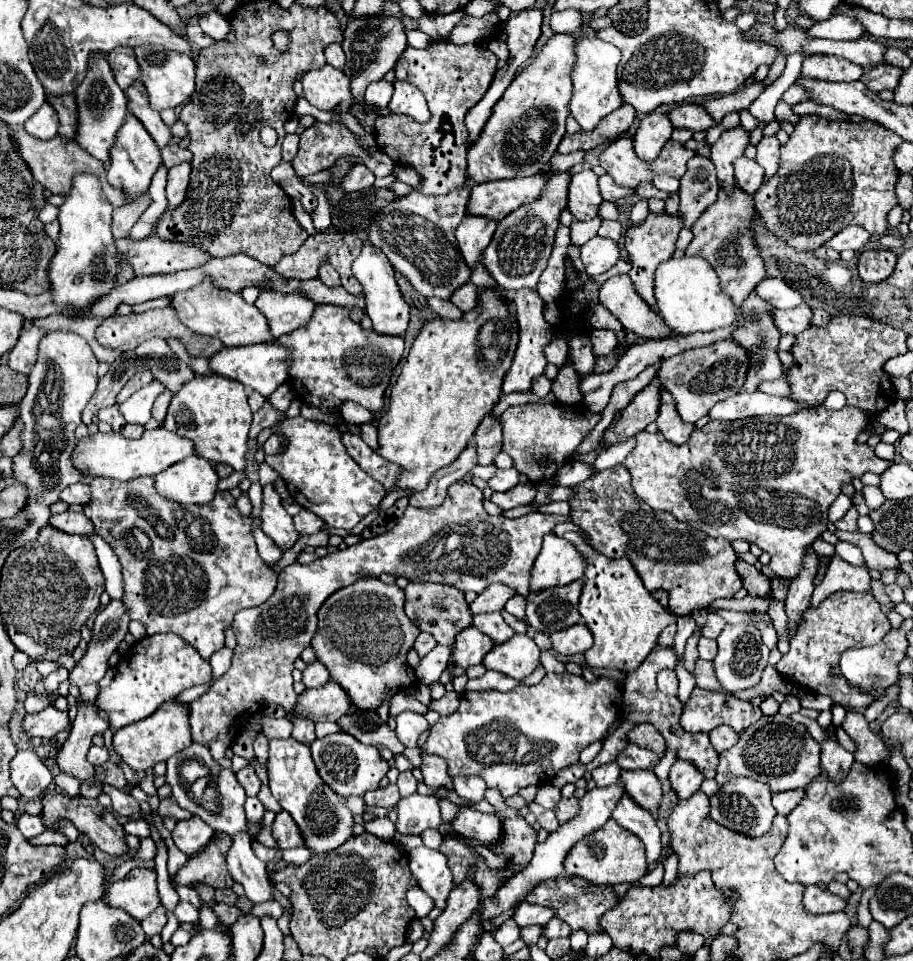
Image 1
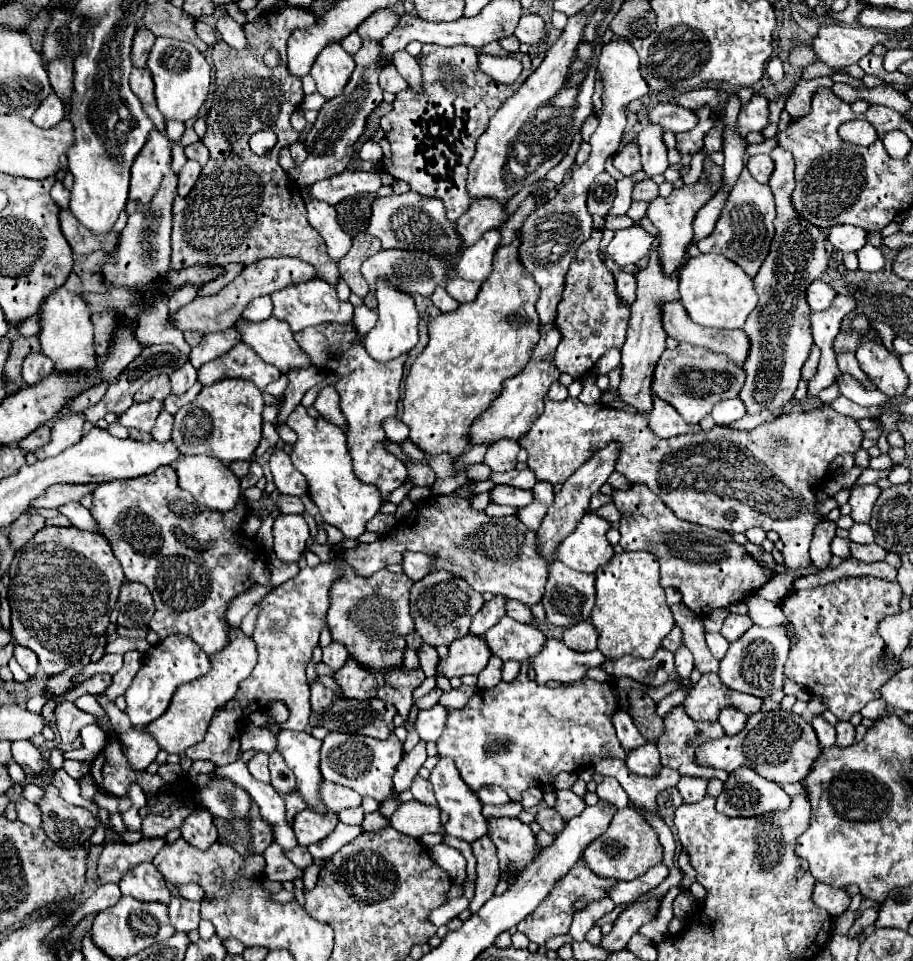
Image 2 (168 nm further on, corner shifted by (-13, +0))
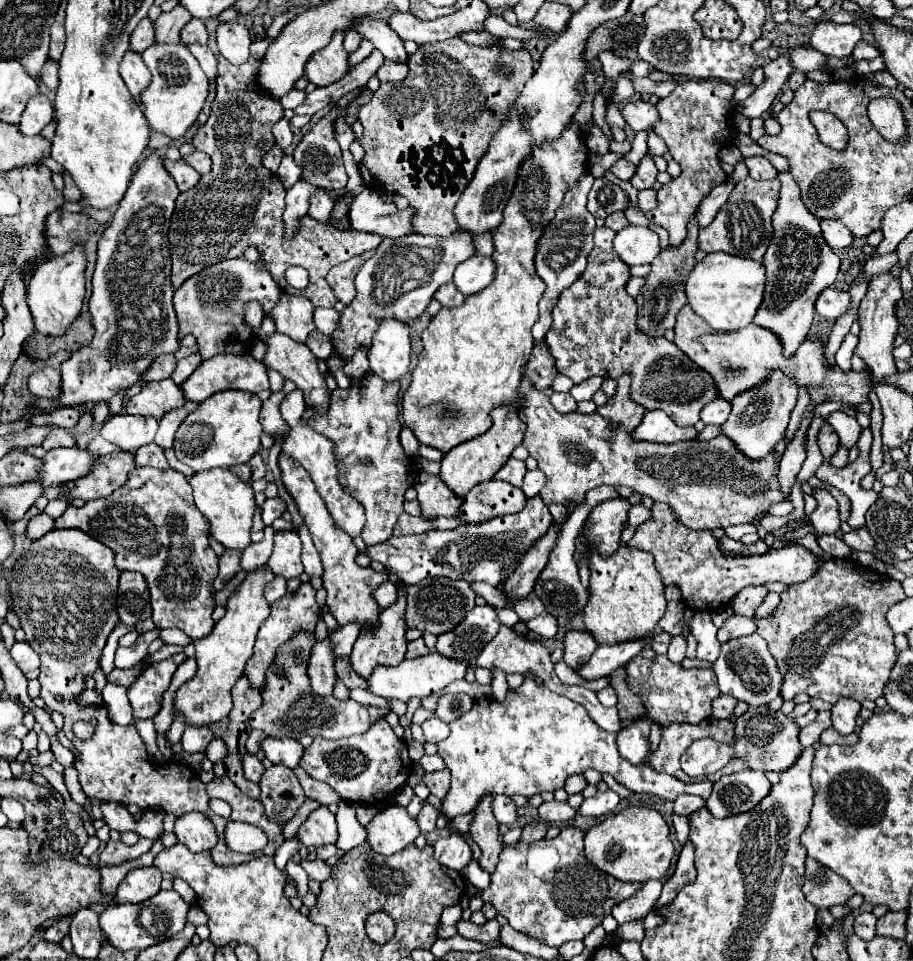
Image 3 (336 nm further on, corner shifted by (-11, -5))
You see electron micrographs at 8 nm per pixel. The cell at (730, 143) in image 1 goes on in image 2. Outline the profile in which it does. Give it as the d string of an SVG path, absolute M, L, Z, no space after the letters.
M753 94L751 102L739 112L739 136L743 140L749 132L763 132L769 124L769 102L763 94Z

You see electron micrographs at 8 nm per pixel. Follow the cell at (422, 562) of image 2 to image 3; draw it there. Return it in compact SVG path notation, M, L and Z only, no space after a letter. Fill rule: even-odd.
M541 497L527 499L525 509L503 515L483 525L461 525L449 531L427 531L421 535L403 535L391 537L389 541L377 543L367 547L363 553L385 565L389 573L395 573L401 581L415 585L427 577L449 577L449 579L463 579L467 583L485 581L489 585L499 585L505 579L505 569L515 569L521 561L521 555L537 541L537 537L549 531L553 517L548 506L541 501ZM491 549L501 553L499 557L491 557Z

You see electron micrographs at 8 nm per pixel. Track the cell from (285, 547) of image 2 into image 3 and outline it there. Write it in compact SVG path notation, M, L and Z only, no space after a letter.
M277 531L273 555L267 561L269 569L283 579L299 577L303 573L301 565L301 539L295 531Z

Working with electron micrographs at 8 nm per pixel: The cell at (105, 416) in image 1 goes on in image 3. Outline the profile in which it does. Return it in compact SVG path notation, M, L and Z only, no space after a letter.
M149 443L149 445L143 445L141 449L137 449L135 461L137 461L137 465L149 465L155 469L169 469L169 463L163 455L163 449L157 443Z

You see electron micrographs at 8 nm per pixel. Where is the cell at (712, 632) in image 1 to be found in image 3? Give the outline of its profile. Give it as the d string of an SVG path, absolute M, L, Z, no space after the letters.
M731 615L723 627L717 631L717 639L719 643L725 643L729 639L735 639L735 637L743 637L743 635L751 635L755 633L757 625L753 619L749 617L741 617L741 615Z

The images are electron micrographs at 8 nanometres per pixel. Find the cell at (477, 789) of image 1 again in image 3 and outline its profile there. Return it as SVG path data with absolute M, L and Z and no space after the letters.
M495 795L495 799L493 799L493 813L495 813L499 823L511 825L517 819L517 807L511 801L511 797L507 797L507 795Z

